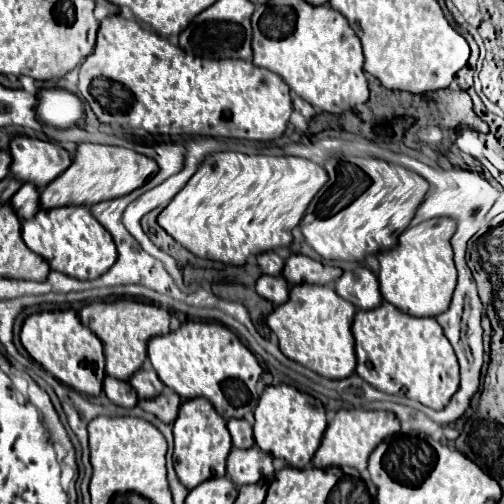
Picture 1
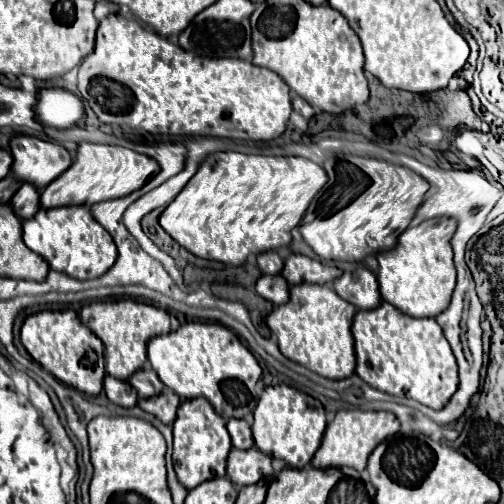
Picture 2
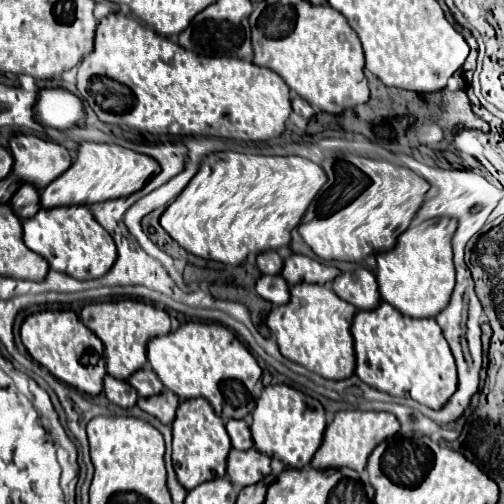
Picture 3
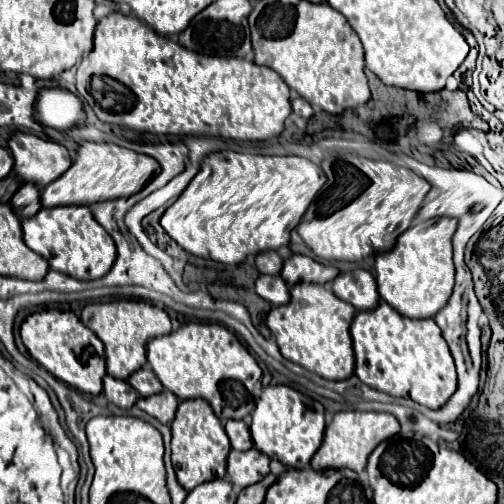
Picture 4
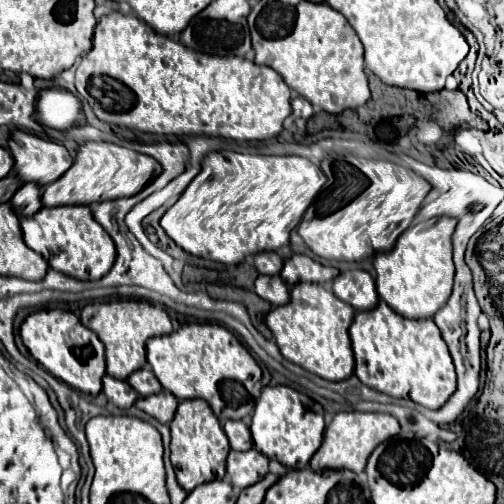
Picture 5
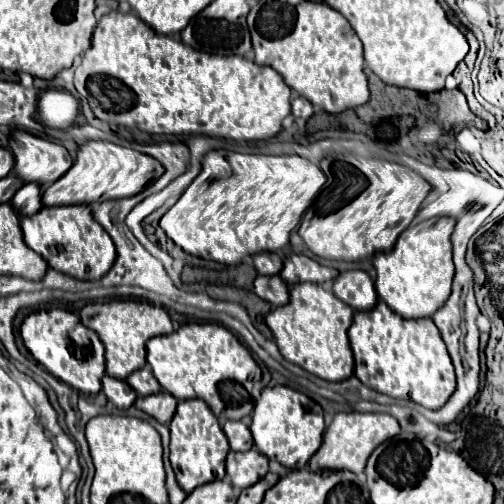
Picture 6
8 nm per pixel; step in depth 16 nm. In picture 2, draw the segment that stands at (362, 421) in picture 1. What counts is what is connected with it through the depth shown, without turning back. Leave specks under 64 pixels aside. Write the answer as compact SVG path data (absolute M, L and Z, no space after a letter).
M340 410L336 412L334 420L326 426L324 438L320 448L316 450L312 458L314 468L356 468L362 472L366 468L366 460L372 454L372 450L386 440L388 436L394 436L400 430L400 424L394 414L390 412L366 412L366 410Z

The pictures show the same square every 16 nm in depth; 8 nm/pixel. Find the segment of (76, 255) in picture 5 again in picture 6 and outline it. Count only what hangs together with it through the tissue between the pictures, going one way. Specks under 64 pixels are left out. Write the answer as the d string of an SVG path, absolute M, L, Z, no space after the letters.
M52 206L42 208L34 216L22 218L24 242L38 252L50 268L74 276L78 280L102 278L116 260L114 242L106 230L94 220L88 206Z

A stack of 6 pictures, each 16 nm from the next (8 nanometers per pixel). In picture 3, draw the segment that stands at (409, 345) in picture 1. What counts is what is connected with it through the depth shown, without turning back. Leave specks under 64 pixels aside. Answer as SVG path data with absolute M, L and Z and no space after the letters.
M380 302L374 310L358 312L350 332L356 352L356 376L368 386L390 396L410 394L416 402L434 410L442 408L456 392L456 364L434 318L408 318L388 302Z

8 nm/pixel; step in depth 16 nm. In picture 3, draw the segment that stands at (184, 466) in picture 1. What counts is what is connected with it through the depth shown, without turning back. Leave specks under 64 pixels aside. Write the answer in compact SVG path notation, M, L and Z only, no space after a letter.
M204 398L184 400L178 406L176 420L172 424L172 464L178 482L192 490L202 482L212 478L222 478L226 474L226 456L230 452L230 438L226 434L224 422L212 412L212 406Z

